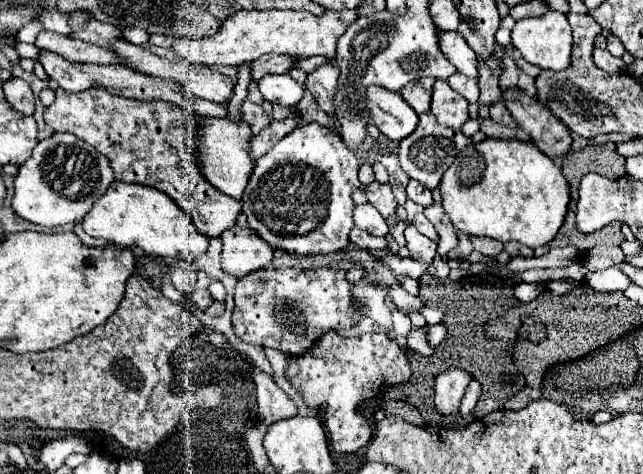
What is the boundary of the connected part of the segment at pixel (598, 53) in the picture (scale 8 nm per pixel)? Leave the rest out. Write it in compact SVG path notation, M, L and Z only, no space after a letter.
M598 48L594 50L594 62L606 72L618 72L618 70L626 68L622 58L614 58L608 50L598 50Z

